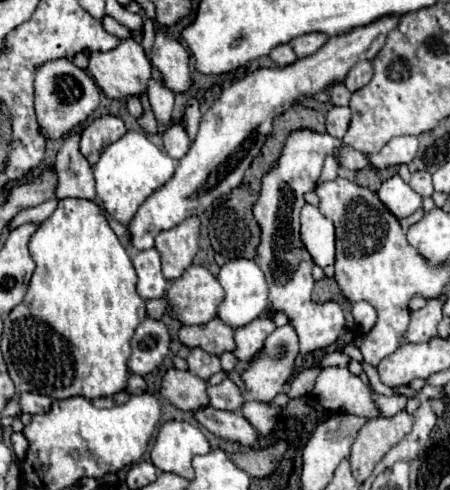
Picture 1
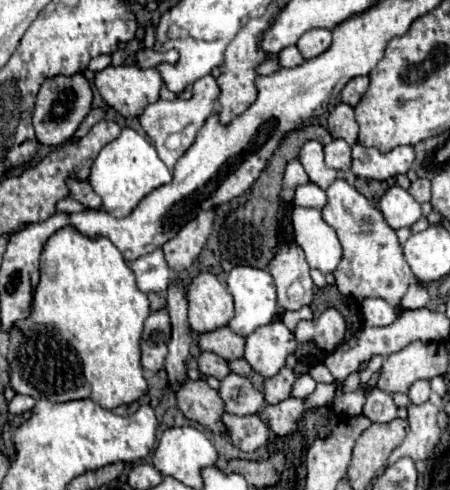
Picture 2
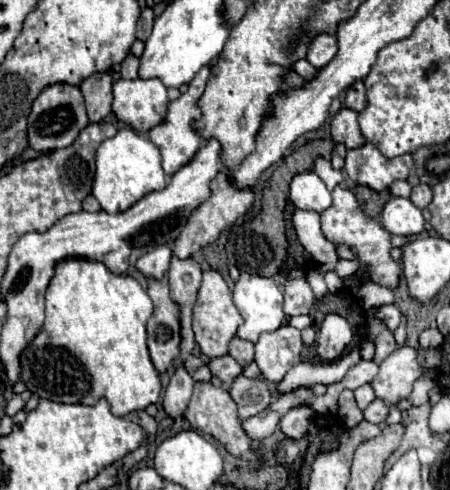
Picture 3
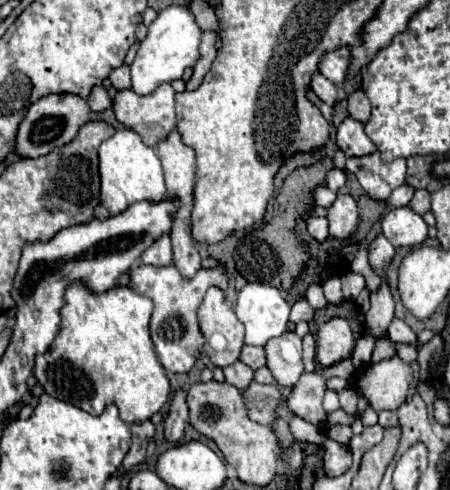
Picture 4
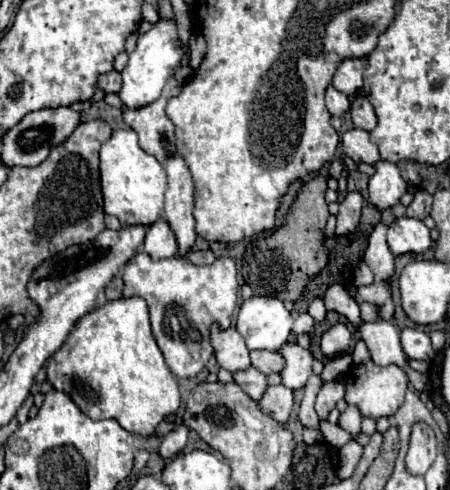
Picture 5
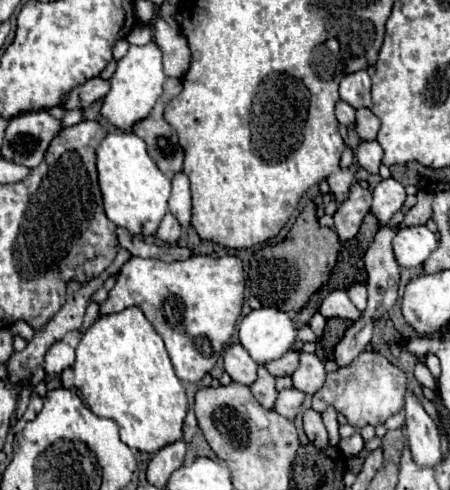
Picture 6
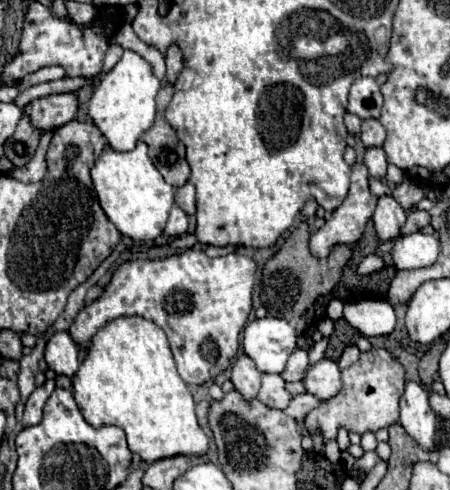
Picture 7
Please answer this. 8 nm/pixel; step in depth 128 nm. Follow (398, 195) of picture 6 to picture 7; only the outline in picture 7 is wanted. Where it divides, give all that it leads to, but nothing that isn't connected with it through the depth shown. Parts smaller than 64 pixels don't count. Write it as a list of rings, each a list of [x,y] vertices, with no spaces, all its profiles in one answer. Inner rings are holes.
[[[382,196],[382,198],[378,198],[378,206],[374,210],[372,220],[374,220],[380,244],[382,242],[396,242],[402,236],[400,228],[404,226],[406,210],[394,198]]]

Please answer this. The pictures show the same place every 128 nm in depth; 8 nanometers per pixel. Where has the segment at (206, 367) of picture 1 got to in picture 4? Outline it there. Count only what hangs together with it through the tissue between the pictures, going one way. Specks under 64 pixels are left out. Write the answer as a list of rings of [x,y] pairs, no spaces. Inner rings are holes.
[[[234,362],[232,366],[226,366],[224,368],[224,376],[226,376],[226,382],[236,386],[238,390],[246,390],[248,384],[254,380],[254,370],[248,368],[244,362]]]

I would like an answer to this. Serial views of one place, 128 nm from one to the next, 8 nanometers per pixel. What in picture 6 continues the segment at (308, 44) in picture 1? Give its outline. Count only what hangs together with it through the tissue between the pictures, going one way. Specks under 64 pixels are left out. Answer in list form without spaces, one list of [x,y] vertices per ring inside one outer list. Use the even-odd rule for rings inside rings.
[[[366,70],[348,74],[340,82],[340,98],[352,108],[372,108],[372,80]]]

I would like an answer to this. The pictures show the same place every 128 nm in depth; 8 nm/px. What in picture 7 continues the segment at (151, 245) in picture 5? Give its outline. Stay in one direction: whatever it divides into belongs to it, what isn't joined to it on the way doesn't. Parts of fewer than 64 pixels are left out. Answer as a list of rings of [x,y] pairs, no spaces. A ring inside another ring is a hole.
[[[176,204],[170,212],[170,218],[168,218],[164,232],[168,236],[182,236],[182,234],[186,234],[186,228],[188,228],[188,214]]]

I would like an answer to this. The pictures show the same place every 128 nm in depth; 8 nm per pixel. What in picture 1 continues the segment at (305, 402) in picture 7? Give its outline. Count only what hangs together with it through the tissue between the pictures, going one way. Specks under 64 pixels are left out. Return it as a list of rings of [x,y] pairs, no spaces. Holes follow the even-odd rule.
[[[228,376],[218,386],[208,386],[208,398],[212,408],[230,410],[230,412],[238,412],[246,404],[246,396]]]

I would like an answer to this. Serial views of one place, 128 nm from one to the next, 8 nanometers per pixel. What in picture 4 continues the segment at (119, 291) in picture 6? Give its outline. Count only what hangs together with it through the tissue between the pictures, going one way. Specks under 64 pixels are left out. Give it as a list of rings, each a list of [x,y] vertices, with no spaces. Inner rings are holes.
[[[224,264],[216,268],[200,268],[192,280],[184,280],[176,266],[136,266],[130,270],[130,288],[142,296],[148,296],[154,302],[154,312],[150,320],[150,334],[156,348],[156,354],[168,372],[186,374],[194,368],[200,352],[204,350],[204,336],[198,326],[198,306],[202,304],[210,286],[228,290],[228,272]]]

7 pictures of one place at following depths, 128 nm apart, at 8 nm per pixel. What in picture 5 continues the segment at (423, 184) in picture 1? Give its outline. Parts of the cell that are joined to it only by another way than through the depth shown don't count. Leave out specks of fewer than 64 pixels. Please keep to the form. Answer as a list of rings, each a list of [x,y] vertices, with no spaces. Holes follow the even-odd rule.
[[[418,190],[412,204],[408,206],[408,216],[424,220],[432,210],[432,194],[428,194],[426,190]]]

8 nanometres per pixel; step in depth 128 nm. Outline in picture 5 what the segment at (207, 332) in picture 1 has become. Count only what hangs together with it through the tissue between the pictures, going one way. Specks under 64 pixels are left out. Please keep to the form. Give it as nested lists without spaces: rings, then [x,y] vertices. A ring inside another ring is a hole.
[[[254,350],[254,352],[250,352],[250,360],[252,360],[252,366],[264,374],[282,372],[282,368],[284,368],[284,358],[278,352]]]

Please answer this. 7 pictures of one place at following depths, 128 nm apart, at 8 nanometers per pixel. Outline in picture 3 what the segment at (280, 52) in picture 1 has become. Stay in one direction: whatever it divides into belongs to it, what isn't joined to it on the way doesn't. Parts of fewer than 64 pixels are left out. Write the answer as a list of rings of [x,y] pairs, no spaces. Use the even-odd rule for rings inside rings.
[[[298,60],[296,64],[294,64],[294,70],[302,76],[302,78],[306,78],[306,80],[314,80],[316,78],[316,68],[312,68],[312,64],[308,64],[308,60]]]

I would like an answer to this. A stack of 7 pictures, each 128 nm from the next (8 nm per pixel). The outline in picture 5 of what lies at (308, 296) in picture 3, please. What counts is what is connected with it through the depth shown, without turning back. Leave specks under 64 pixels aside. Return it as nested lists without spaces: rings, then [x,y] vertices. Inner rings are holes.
[[[300,314],[294,322],[294,334],[312,334],[314,332],[314,320],[310,314]]]

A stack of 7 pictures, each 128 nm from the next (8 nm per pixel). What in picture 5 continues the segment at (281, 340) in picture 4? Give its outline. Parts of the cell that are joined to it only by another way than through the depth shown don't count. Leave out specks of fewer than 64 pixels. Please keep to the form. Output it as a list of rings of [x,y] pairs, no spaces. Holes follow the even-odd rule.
[[[294,342],[284,344],[284,348],[280,350],[280,354],[286,358],[286,366],[282,370],[282,384],[292,388],[292,390],[300,390],[306,386],[308,378],[312,376],[312,352],[300,348]]]

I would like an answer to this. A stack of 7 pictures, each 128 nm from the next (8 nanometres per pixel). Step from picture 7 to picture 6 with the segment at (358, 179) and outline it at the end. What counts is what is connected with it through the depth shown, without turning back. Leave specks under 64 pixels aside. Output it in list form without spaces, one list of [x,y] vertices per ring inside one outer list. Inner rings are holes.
[[[354,184],[350,188],[348,200],[344,200],[334,214],[334,230],[342,242],[352,240],[358,234],[364,216],[370,212],[370,206],[372,192],[364,190],[360,184]]]

